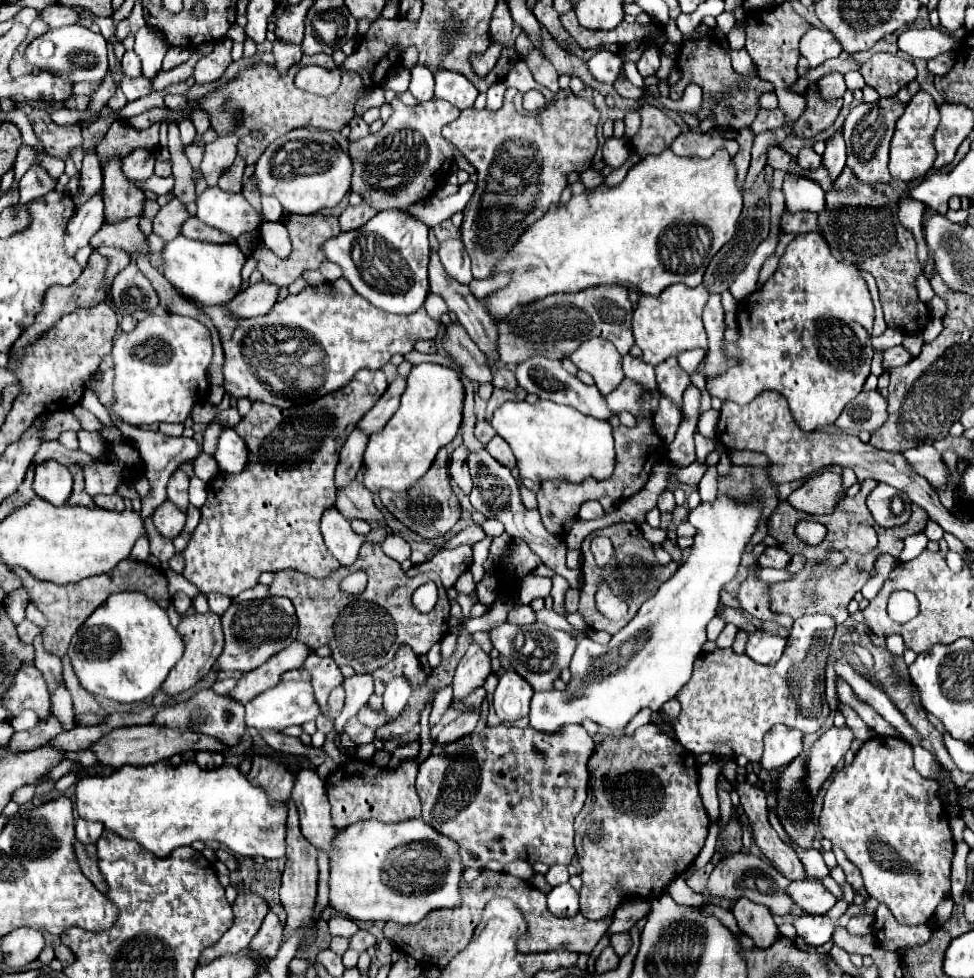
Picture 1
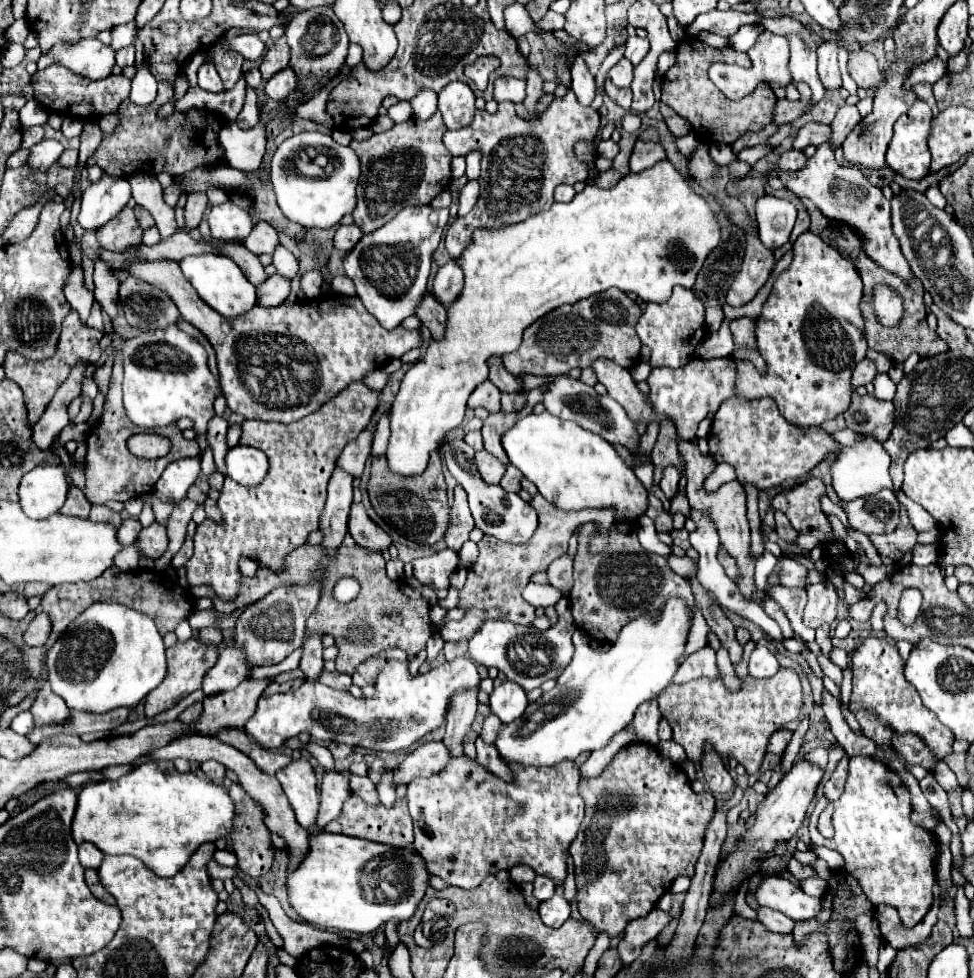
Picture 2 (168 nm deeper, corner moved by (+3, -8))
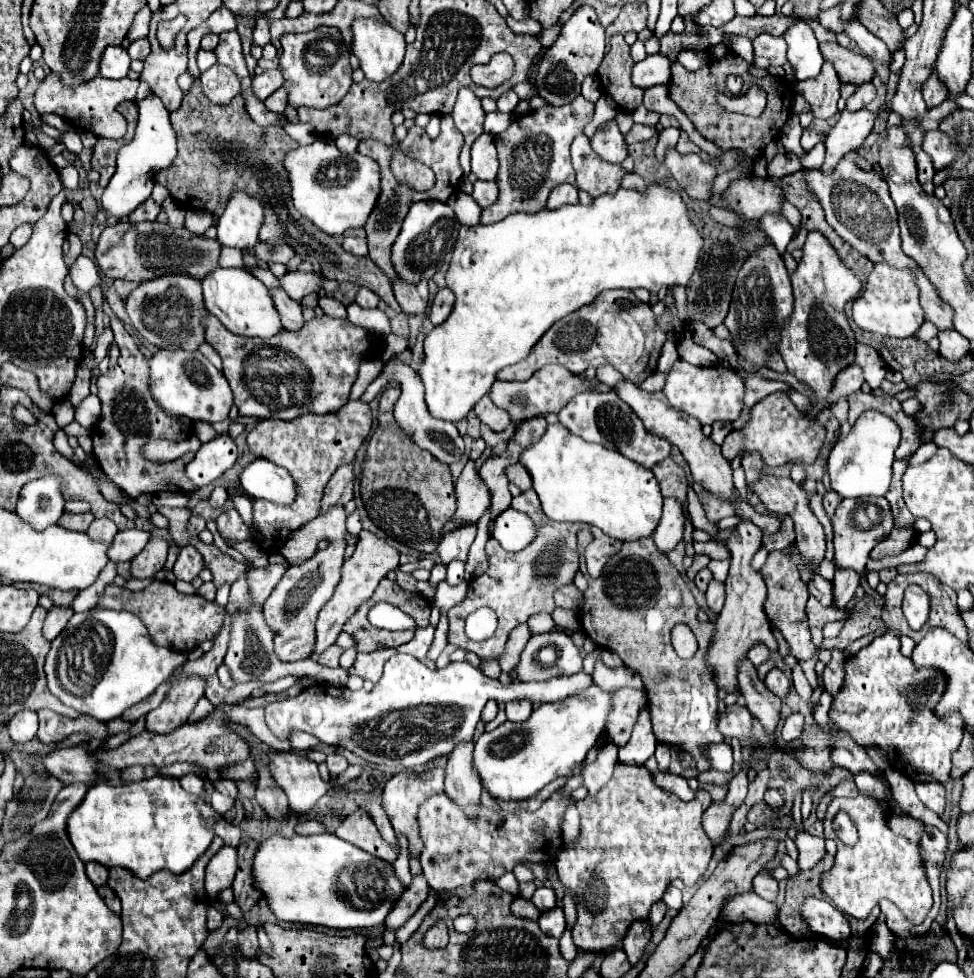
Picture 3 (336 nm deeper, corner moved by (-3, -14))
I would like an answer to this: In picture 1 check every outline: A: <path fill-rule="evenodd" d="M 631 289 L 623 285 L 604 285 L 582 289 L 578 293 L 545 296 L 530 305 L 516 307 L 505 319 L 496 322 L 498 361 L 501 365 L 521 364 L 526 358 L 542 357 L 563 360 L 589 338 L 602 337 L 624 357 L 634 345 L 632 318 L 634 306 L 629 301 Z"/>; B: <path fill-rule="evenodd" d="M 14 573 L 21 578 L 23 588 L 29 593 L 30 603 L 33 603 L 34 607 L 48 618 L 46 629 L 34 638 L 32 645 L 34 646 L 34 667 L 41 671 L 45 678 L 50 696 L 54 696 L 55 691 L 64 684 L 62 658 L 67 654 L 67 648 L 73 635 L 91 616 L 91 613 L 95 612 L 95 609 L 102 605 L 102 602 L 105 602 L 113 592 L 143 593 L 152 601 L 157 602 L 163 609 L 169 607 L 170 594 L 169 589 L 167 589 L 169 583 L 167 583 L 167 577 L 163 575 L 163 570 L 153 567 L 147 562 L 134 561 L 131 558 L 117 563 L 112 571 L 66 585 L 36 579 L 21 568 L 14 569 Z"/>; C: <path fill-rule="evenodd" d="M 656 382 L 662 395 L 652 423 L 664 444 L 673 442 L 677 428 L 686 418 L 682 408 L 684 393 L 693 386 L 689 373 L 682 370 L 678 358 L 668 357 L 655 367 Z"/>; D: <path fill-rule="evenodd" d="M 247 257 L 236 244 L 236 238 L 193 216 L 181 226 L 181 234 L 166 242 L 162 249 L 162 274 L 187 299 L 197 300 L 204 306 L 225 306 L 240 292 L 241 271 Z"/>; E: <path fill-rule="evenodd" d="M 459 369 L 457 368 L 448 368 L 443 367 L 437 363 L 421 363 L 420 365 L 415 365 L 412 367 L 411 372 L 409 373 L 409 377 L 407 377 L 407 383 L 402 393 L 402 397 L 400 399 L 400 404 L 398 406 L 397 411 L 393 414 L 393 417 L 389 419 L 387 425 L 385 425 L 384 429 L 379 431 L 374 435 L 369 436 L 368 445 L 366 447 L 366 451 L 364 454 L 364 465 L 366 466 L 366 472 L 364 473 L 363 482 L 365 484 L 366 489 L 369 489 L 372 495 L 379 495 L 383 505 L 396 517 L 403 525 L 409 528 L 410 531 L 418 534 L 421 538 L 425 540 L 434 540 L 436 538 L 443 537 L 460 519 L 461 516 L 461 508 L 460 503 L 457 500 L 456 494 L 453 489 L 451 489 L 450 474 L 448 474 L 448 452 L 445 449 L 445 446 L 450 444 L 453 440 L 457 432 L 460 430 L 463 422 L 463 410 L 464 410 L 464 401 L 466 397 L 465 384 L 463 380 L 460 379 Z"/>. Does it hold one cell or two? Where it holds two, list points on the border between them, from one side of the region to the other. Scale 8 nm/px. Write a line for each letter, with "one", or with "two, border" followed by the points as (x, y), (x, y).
A: one
B: two, border (42, 634), (41, 643), (44, 650), (61, 658)
C: two, border (662, 397), (666, 397), (673, 403), (679, 411), (679, 418), (681, 420)
D: two, border (180, 235), (183, 234), (188, 238), (206, 242), (220, 244), (235, 243)
E: two, border (444, 448), (435, 455), (426, 471), (404, 493), (399, 494), (384, 488), (379, 494)

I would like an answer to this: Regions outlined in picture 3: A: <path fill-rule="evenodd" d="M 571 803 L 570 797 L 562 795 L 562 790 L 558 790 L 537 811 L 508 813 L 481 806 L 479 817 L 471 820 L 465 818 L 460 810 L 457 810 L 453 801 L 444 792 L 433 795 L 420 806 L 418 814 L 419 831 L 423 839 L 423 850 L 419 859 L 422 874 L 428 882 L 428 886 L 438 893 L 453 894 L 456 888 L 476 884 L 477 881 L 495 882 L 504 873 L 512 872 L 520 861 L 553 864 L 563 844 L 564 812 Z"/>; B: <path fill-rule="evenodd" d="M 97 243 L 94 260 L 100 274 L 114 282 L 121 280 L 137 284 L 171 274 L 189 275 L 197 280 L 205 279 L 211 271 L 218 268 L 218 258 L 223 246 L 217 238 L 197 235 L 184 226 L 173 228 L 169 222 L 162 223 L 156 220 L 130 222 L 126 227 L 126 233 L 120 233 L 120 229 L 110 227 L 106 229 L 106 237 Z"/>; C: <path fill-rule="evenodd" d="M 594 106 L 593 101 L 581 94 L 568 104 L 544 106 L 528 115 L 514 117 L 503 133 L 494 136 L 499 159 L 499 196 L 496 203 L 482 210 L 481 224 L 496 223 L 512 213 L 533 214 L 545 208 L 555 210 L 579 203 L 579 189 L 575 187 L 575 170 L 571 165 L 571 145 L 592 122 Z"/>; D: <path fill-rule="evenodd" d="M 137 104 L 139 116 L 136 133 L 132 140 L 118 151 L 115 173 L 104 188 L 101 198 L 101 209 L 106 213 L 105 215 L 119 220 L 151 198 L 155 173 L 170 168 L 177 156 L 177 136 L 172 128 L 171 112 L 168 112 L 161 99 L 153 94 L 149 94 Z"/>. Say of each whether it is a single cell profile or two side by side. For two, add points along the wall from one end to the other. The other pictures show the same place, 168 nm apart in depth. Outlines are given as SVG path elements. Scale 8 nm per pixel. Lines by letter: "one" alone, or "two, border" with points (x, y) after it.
A: one
B: one
C: two, border (574, 185), (563, 182), (555, 186), (549, 192), (545, 203), (546, 207)
D: one

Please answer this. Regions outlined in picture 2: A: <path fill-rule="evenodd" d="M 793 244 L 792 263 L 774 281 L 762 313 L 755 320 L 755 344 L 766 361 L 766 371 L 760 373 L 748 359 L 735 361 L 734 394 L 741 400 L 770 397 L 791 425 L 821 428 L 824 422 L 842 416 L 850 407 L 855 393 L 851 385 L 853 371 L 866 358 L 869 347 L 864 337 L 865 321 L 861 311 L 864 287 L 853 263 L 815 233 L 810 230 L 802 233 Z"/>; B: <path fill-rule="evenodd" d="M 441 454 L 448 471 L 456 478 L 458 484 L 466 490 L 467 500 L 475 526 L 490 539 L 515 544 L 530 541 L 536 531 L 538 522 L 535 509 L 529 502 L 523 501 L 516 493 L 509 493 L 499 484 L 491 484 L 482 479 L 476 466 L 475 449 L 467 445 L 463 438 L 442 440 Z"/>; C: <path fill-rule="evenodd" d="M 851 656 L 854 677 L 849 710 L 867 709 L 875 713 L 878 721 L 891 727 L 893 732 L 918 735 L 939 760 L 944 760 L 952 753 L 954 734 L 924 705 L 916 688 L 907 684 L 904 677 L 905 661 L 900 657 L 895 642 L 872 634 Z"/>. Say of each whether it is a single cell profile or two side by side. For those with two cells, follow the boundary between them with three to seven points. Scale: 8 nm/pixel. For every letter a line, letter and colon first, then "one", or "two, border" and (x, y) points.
A: one
B: one
C: one

